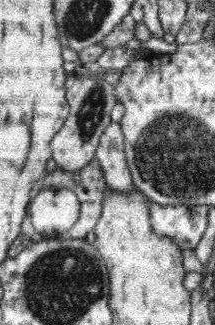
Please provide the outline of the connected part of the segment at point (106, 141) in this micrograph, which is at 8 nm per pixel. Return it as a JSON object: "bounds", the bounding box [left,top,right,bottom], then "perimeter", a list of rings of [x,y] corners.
{"bounds":[96,131,136,193],"perimeter":[[[105,131],[101,135],[101,143],[97,146],[96,156],[106,181],[106,187],[112,193],[135,191],[136,187],[127,165],[122,131]]]}

